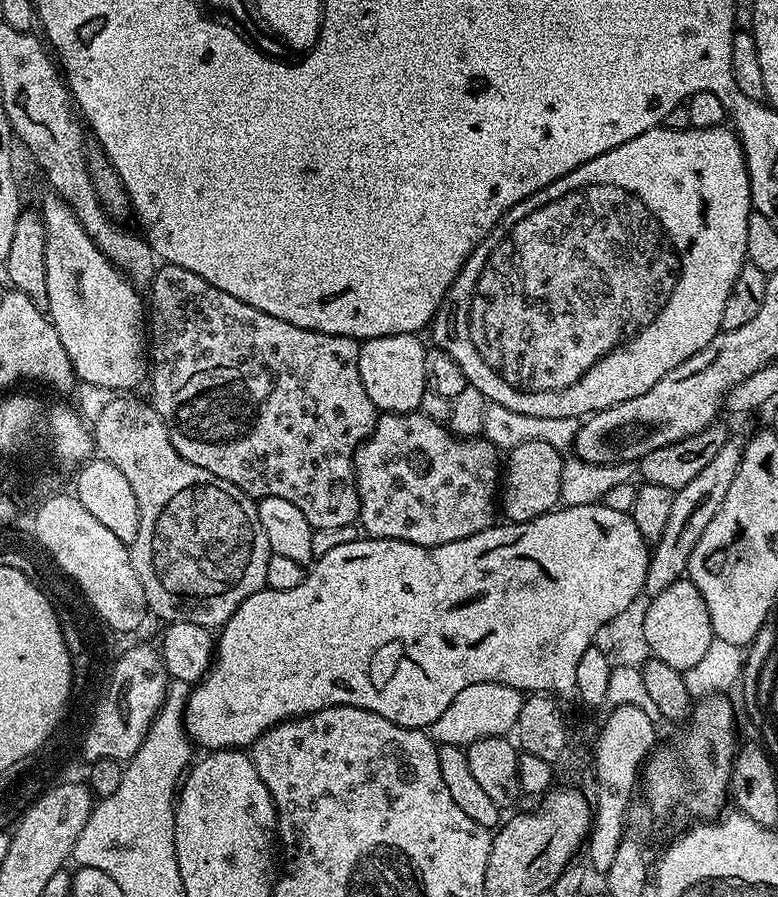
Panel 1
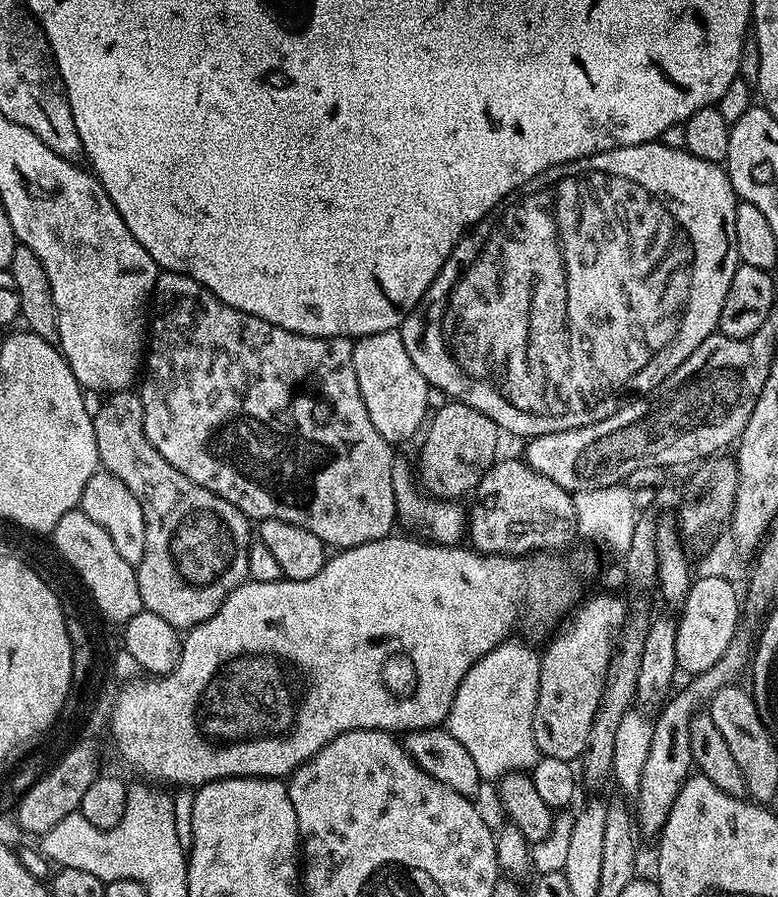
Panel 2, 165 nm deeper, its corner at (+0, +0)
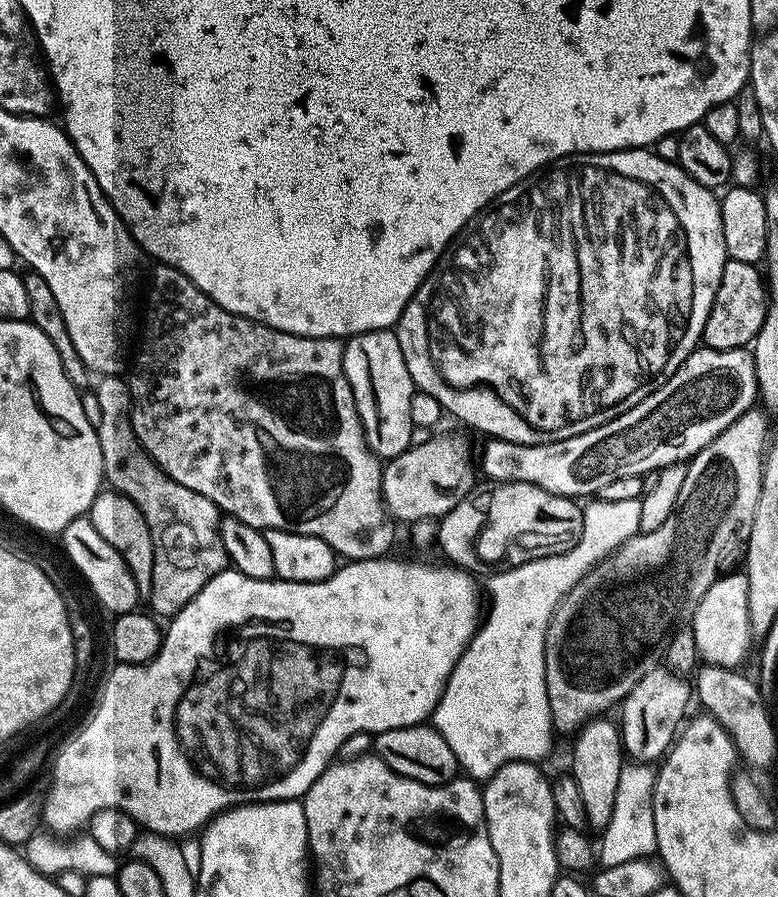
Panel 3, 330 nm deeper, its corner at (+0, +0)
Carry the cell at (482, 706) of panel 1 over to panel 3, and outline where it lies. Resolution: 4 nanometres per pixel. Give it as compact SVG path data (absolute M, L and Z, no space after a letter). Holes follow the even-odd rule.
M592 498L583 505L584 521L582 522L582 534L578 538L578 542L570 550L566 550L562 554L554 554L553 556L543 556L542 558L534 558L522 568L511 568L505 572L494 572L487 577L488 580L488 600L492 605L487 605L486 615L483 617L482 623L477 627L476 633L472 636L472 641L466 646L466 650L462 654L462 658L458 658L458 662L454 666L454 670L450 674L450 678L444 687L444 693L440 695L440 701L436 704L436 709L432 711L430 717L431 723L438 730L438 734L442 734L442 738L446 738L446 743L450 746L450 750L454 750L456 755L456 763L461 769L464 768L469 777L477 782L487 782L494 773L502 766L506 766L515 760L522 760L527 764L544 762L548 756L548 751L552 748L552 736L554 737L554 729L552 727L552 715L550 714L550 706L548 705L548 695L546 694L546 662L544 661L544 643L546 642L546 634L548 627L552 621L552 615L557 606L562 602L562 598L570 590L574 590L574 586L578 586L578 582L582 582L582 578L599 560L606 559L611 552L618 550L631 536L640 532L639 523L642 519L642 502L640 499L623 499L622 501L604 501L599 498Z

